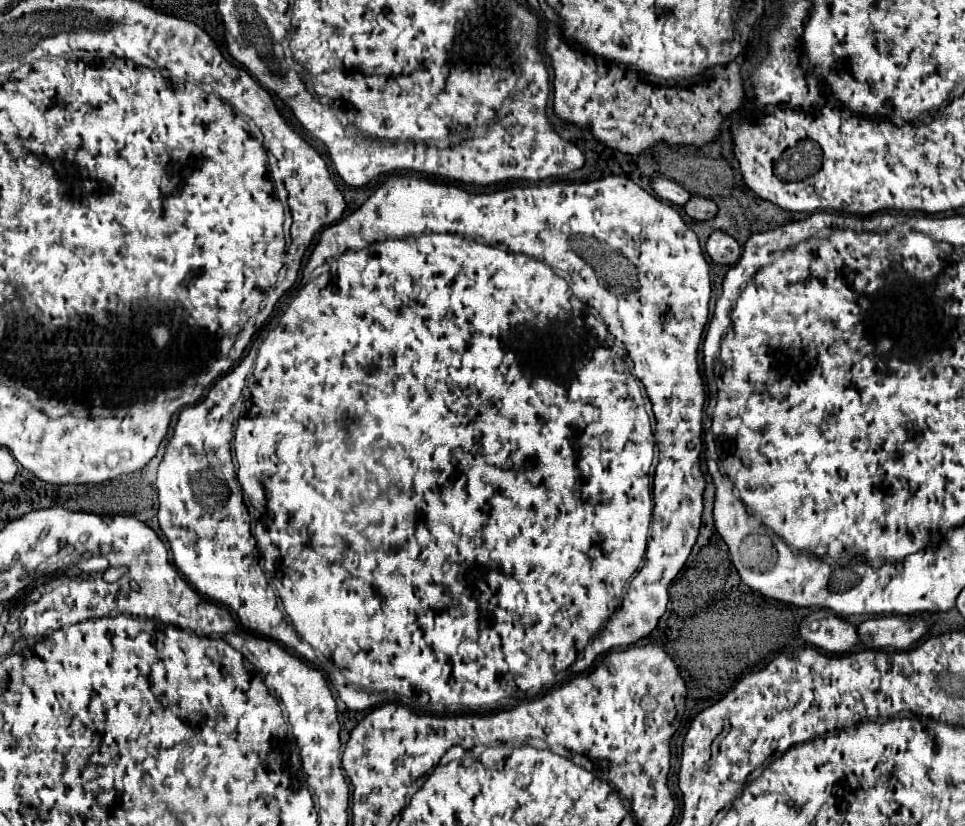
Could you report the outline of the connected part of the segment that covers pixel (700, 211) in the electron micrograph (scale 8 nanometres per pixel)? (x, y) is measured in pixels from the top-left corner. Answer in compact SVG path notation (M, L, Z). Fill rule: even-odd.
M691 196L691 200L685 204L685 212L693 220L711 220L717 216L717 204L709 198L701 196Z

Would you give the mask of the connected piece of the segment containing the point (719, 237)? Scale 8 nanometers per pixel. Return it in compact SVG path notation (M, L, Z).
M713 232L707 240L705 250L715 264L725 264L725 266L733 266L741 256L737 240L725 232Z

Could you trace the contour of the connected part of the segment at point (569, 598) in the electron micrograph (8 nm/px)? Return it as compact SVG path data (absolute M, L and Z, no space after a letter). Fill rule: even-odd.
M393 176L393 178L389 178L389 180L387 180L387 182L385 182L385 184L381 184L381 186L379 186L379 190L377 190L377 192L375 192L375 194L373 194L373 196L371 196L371 198L367 198L367 202L365 202L365 204L363 204L363 206L361 206L361 208L357 208L357 210L355 210L355 212L353 212L353 214L351 214L351 216L347 216L347 218L345 218L345 220L341 220L341 222L337 222L337 224L331 224L331 226L327 226L327 228L325 228L325 230L323 230L323 232L321 232L321 238L319 238L319 242L317 242L317 246L315 246L315 248L313 248L313 252L311 252L311 256L309 256L309 262L307 262L307 266L305 266L305 274L303 274L303 276L305 276L305 278L311 278L311 280L309 280L309 282L305 282L305 284L303 284L303 286L301 286L301 290L299 290L299 292L297 292L297 296L295 296L295 298L280 298L280 299L279 299L279 300L278 300L278 302L277 302L277 303L276 303L276 305L275 305L275 307L276 307L276 308L275 308L275 311L280 311L280 312L275 312L275 311L274 311L274 312L273 312L273 313L276 313L276 314L273 314L273 315L272 315L272 316L270 316L270 317L269 317L269 318L268 318L268 319L267 319L267 321L276 321L276 322L274 322L274 324L268 324L268 325L266 325L266 326L264 326L264 327L263 327L263 328L262 328L262 329L261 329L261 332L260 332L260 333L261 333L261 334L259 334L259 336L258 336L258 339L257 339L257 342L259 342L259 344L256 344L256 341L255 341L255 342L254 342L254 343L255 343L255 344L253 344L253 346L252 346L252 348L251 348L251 350L249 350L249 352L247 352L247 356L245 356L245 358L243 358L243 360L239 360L239 364L235 364L235 366L233 366L233 368L231 368L231 370L229 370L229 372L227 372L227 374L223 374L223 376L221 376L221 378L219 378L219 380L217 380L217 382L215 382L215 384L213 384L213 388L210 388L210 390L209 390L209 392L208 392L208 394L207 394L207 396L205 396L205 398L203 398L203 400L201 400L201 402L197 402L197 404L193 404L193 407L192 407L192 406L191 406L191 407L189 407L189 406L187 406L187 408L185 408L185 410L183 410L183 412L181 412L181 414L179 414L179 420L177 420L177 426L175 426L175 432L173 432L173 436L171 436L171 440L169 440L169 444L167 444L167 446L165 446L165 454L163 454L163 462L161 462L161 464L159 464L159 472L157 472L157 490L159 490L159 512L157 512L157 518L159 518L159 526L161 526L161 530L163 530L163 534L165 534L165 536L167 536L167 540L169 540L169 544L171 544L171 550L173 550L173 562L175 562L175 566L177 566L177 568L179 568L179 570L181 570L181 574L183 574L183 576L185 576L185 578L187 578L187 580L189 580L189 582L191 582L191 584L193 584L193 586L195 586L195 588L197 588L197 590L199 590L199 592L201 592L201 594L203 594L203 596L205 596L205 597L206 597L206 596L207 596L207 598L208 598L208 599L209 599L209 600L212 600L212 601L214 601L214 600L215 600L215 601L216 601L216 602L218 602L218 603L219 603L219 604L222 604L222 605L223 605L223 606L225 606L225 607L228 607L228 608L229 608L229 609L231 609L231 610L233 610L233 612L235 612L235 614L237 614L237 616L239 616L239 622L241 622L241 624L243 624L243 626L245 626L245 628L247 628L247 630L251 630L251 632L257 632L257 634L263 634L263 636L265 636L265 638L271 638L271 640L275 640L275 642L281 642L281 644L285 644L285 646L287 646L287 648L293 648L293 650L297 650L297 652L299 652L299 654L301 654L301 656L303 656L303 658L305 658L305 660L309 660L309 662L313 662L313 664L315 664L315 666L319 666L319 668L327 668L327 674L329 674L329 680L331 680L331 684L333 684L333 688L335 688L335 690L337 690L337 694L339 694L339 698L341 698L341 700L343 700L343 702L345 702L345 704L347 704L347 708L349 708L349 710L367 710L367 708L371 708L371 706L377 706L377 704L379 704L379 706L381 706L381 704L387 704L387 702L395 702L395 700L405 700L405 702L399 702L399 704L403 704L403 706L407 706L407 708L409 708L409 704L411 704L411 706L415 706L415 708L419 708L419 710L421 710L421 706L429 706L429 704L443 704L443 706L451 706L451 704L461 704L461 706L469 706L469 708L471 708L471 706L483 706L483 704L495 704L495 702L499 702L499 700L503 700L503 698L505 698L505 696L511 696L511 694L515 694L515 692L517 692L517 690L521 690L521 692L527 692L527 690L539 690L539 688L543 688L543 686L545 686L545 684L553 684L553 682L555 682L555 674L557 674L557 672L561 672L561 670L567 670L567 668L569 668L569 666L571 666L571 664L573 664L573 662L575 662L575 658L577 658L577 656L579 656L579 652L581 652L581 650L583 650L583 648L585 648L585 650L583 650L583 654L581 654L581 658L579 658L579 660L577 660L577 662L575 662L575 664L573 664L573 668L571 668L571 672L583 672L583 670L587 670L587 668L589 668L589 666L591 666L591 664L593 664L593 662L595 662L595 658L597 658L597 656L599 656L599 654L605 654L605 652L609 652L609 650L611 650L611 648L617 648L617 646L629 646L629 644L635 644L635 642L637 642L637 640L641 640L641 638L645 638L645 636L649 636L649 634L651 634L651 630L653 630L653 628L655 628L655 626L657 626L657 622L659 622L659 618L661 618L661 616L663 616L663 614L665 614L665 606L667 606L667 602L669 602L669 594L667 594L667 588L669 588L669 584L671 584L671 580L673 580L673 578L675 578L675 576L677 576L677 572L679 572L679 570L681 570L681 568L683 568L683 564L685 564L685 562L687 562L687 558L689 558L689 554L691 554L691 548L693 548L693 544L695 544L695 540L697 540L697 534L699 534L699 526L701 526L701 514L703 514L703 492L705 492L705 476L703 476L703 472L701 472L701 450L703 450L703 440L701 440L701 434L703 434L703 432L701 432L701 430L703 430L703 402L705 402L705 384L703 384L703 378L701 378L701 374L699 374L699 362L697 362L697 356L699 356L699 354L697 354L697 350L699 350L699 342L701 342L701 334L703 334L703 330L705 330L705 324L707 324L707 320L709 320L709 294L711 294L711 278L709 278L709 264L707 264L707 262L705 262L705 256L703 256L703 252L701 252L701 246L699 246L699 240L697 240L697 234L695 234L695 232L693 232L693 230L691 230L691 228L689 228L689 226L687 226L687 224L685 224L685 222L683 222L683 220L681 220L681 216L679 216L679 214L677 214L677 210L673 210L673 208L671 208L671 206L669 206L669 202L665 202L665 200L661 200L661 198L655 198L655 196L651 196L651 194L649 194L649 192L645 192L645 190L643 190L643 188L639 188L639 186L637 186L637 184L635 184L635 182L633 182L633 180L629 180L629 178L628 178L628 177L627 177L627 176L606 176L606 177L604 177L604 178L601 178L601 180L593 180L593 181L588 181L588 182L570 182L570 183L569 183L569 182L559 182L559 181L554 181L554 182L553 182L553 181L552 181L552 182L541 182L541 184L533 184L533 186L526 186L526 187L521 187L521 186L517 186L517 187L513 187L513 188L507 188L507 189L501 189L501 190L499 190L499 192L491 192L491 194L469 194L469 192L465 192L465 190L461 190L461 188L457 188L457 186L445 186L445 184L435 184L435 182L429 182L429 180L423 180L423 178L415 178L415 176ZM583 302L585 302L585 304L587 304L587 306L591 306L591 308L593 308L593 310L595 310L595 312L597 312L597 314L599 314L599 316L601 316L601 318L599 318L599 316L595 316L595 314L591 314L591 312L589 312L589 310L587 310L587 306L585 306L585 304L583 304ZM607 330L609 330L609 332L611 332L611 334L613 334L613 336L615 336L615 340L619 340L619 342L623 342L623 346L625 346L625 348L627 348L627 352L629 352L629 358L631 358L631 372L633 372L633 374L631 374L631 372L629 372L629 368L627 368L627 356L625 356L625 352L623 352L623 348L617 348L617 346L615 346L615 344L613 344L613 340L611 340L611 334L609 334L609 332L607 332ZM633 376L635 376L635 378L637 378L637 380L639 380L639 382L641 382L641 384L643 384L643 386L645 386L645 392L647 392L647 396L648 396L648 398L649 398L649 400L650 400L650 401L651 401L651 404L652 404L652 411L653 411L653 414L654 414L654 416L655 416L655 420L656 420L656 424L655 424L655 431L654 431L654 436L655 436L655 438L653 438L653 430L651 430L651 426L649 426L649 416L647 416L647 412L645 412L645 406L643 406L643 396L641 396L641 388L639 388L639 384L637 384L637 380L635 380L635 378L633 378ZM655 441L656 441L656 446L657 446L657 449L658 449L658 464L657 464L657 466L656 466L656 470L655 470L655 475L654 475L654 477L653 477L653 486L652 486L652 497L653 497L653 498L651 498L651 492L649 492L649 466L651 466L651 462L653 462L653 454L655 454ZM643 556L645 556L645 562L643 562L643 563L642 563L642 565L641 565L641 567L640 567L640 570L639 570L639 571L637 571L637 572L636 572L636 575L635 575L635 577L634 577L634 578L633 578L633 579L632 579L632 580L631 580L631 582L630 582L630 584L629 584L629 586L628 586L628 587L627 587L627 589L626 589L626 591L625 591L625 592L624 592L624 594L623 594L623 590L625 590L625 584L627 584L627 580L629 580L629 578L631 578L631 574L633 574L633 572L635 572L635 570L637 570L637 568L639 568L639 564L641 564L641 560L643 560ZM265 574L267 574L267 578L269 578L269 582L271 582L271 586L273 586L273 588L275 588L275 590L277 590L277 594L279 594L279 598L281 598L281 602L283 602L283 606L285 606L285 612L287 612L287 614L289 614L289 618L291 618L291 620L293 620L293 624L291 624L291 622L289 622L289 618L287 618L287 616L285 616L285 614L283 614L283 610L281 610L281 608L279 608L279 600L277 600L277 594L275 594L275 590L273 590L273 588L271 588L271 586L269 586L269 582L267 582L267 580L265 580Z

